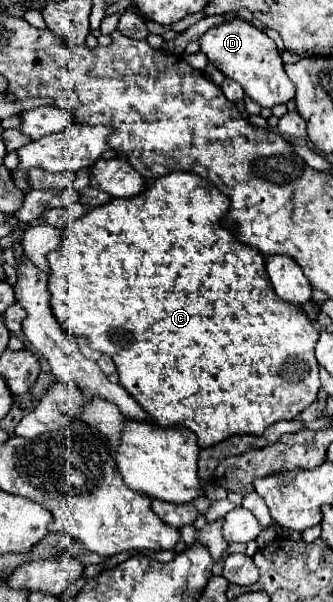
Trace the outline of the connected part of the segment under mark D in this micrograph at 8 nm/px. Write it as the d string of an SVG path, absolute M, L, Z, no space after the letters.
M234 17L232 21L208 29L200 37L200 47L208 61L212 61L226 77L238 81L244 93L258 105L270 109L278 103L288 103L294 97L294 85L284 73L284 63L276 49L276 43L246 19Z

